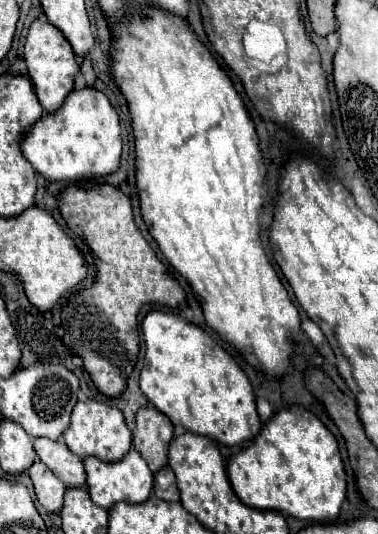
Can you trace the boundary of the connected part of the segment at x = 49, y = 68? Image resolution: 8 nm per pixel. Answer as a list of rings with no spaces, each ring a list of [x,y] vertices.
[[[35,20],[31,24],[27,40],[25,40],[25,62],[27,62],[29,78],[33,82],[33,88],[37,92],[41,106],[47,112],[59,110],[59,106],[65,102],[65,98],[75,88],[75,76],[79,72],[79,64],[75,62],[71,44],[65,40],[65,36],[53,24]]]

